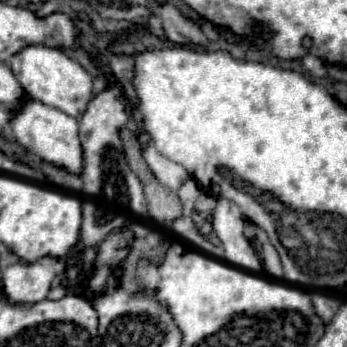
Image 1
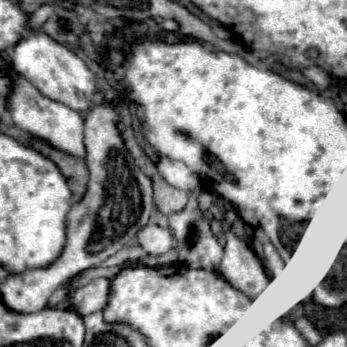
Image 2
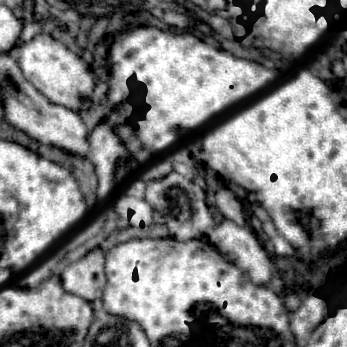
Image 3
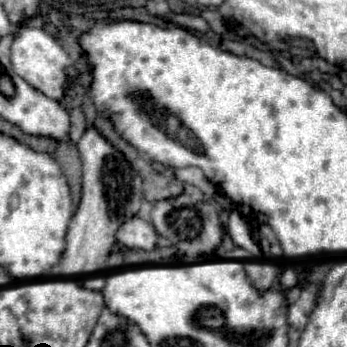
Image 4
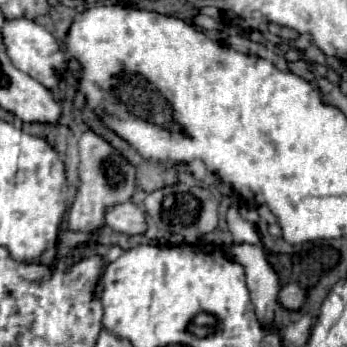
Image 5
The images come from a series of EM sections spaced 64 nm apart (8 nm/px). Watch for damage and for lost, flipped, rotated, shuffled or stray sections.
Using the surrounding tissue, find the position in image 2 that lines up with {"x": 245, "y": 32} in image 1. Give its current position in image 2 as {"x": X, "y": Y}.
{"x": 253, "y": 37}

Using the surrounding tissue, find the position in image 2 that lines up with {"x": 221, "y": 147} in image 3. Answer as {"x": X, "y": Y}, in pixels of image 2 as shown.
{"x": 235, "y": 178}

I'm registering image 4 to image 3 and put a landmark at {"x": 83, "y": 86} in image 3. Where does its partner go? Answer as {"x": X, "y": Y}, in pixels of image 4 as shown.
{"x": 75, "y": 82}

